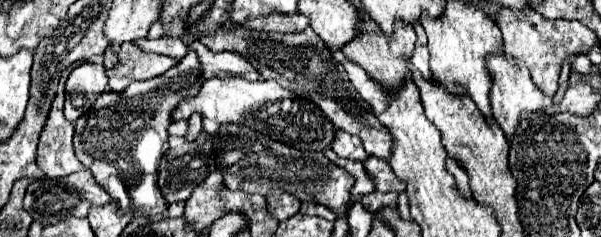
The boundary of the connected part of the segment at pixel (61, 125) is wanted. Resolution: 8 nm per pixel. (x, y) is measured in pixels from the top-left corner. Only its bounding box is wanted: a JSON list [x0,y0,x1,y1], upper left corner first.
[38,66,84,178]

